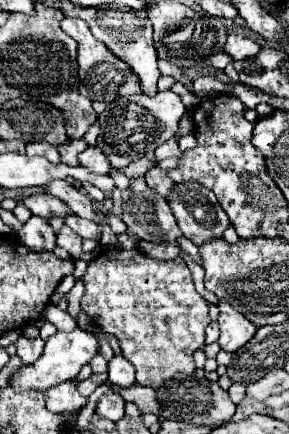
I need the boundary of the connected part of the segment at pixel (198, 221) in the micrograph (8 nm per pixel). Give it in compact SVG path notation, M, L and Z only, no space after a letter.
M198 182L174 184L168 204L182 234L196 246L210 242L210 238L222 238L222 232L230 226L218 198L212 190L202 188Z

